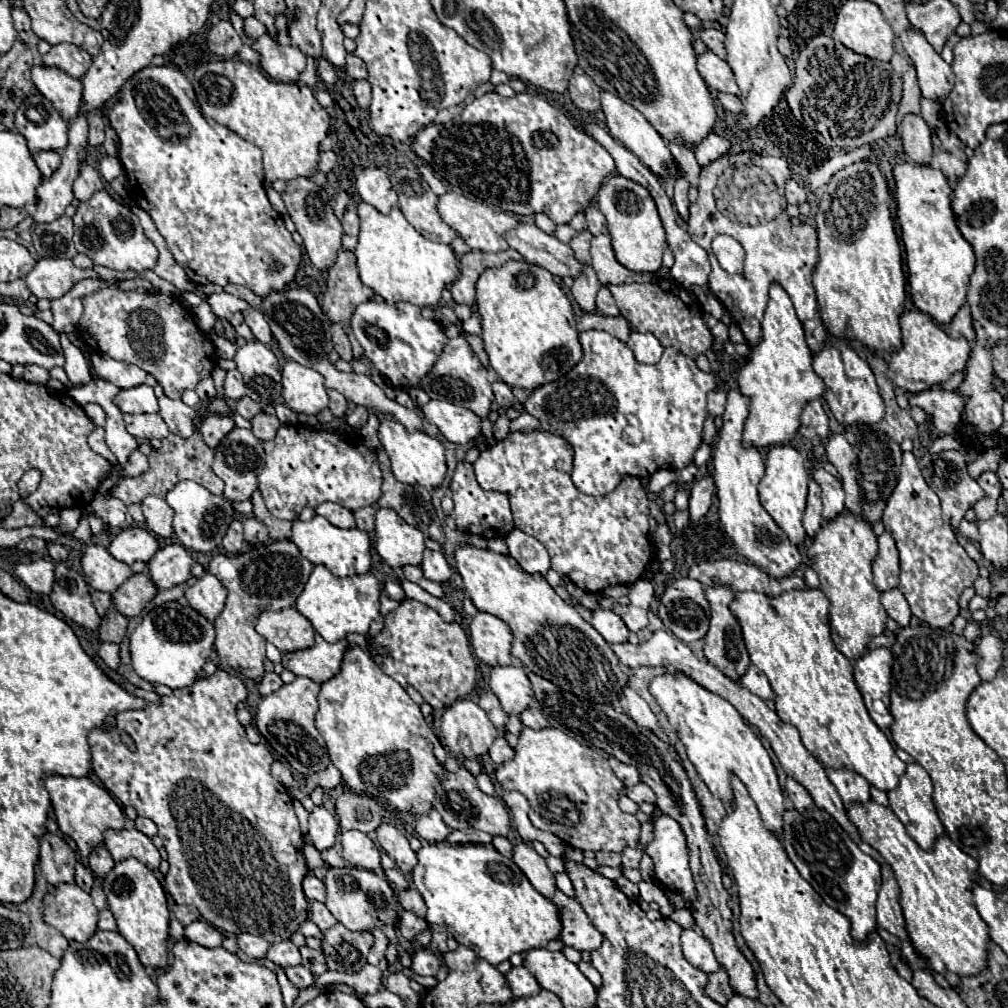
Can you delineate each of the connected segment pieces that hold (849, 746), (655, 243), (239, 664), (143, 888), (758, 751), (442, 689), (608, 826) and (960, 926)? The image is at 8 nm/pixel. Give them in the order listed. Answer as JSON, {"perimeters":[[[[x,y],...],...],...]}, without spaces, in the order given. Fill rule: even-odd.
{"perimeters":[[[[815,587],[785,591],[777,597],[769,597],[755,591],[737,591],[729,609],[743,631],[743,641],[749,651],[751,663],[767,675],[773,687],[779,719],[799,729],[805,749],[815,755],[825,767],[849,767],[881,791],[895,789],[899,777],[905,773],[905,763],[895,755],[895,749],[889,743],[887,735],[869,717],[863,705],[863,697],[853,679],[853,663],[831,641],[827,615],[829,599],[825,597],[825,593]]],[[[621,175],[609,177],[609,181],[599,189],[599,209],[607,217],[609,233],[613,239],[613,251],[617,261],[633,273],[655,273],[661,267],[661,255],[667,247],[665,231],[651,199],[649,191],[639,183],[625,179]]],[[[289,539],[257,543],[253,545],[253,549],[239,555],[213,555],[207,571],[213,573],[229,591],[225,609],[213,623],[217,631],[215,649],[223,663],[241,671],[253,681],[261,679],[261,675],[265,673],[265,639],[255,631],[255,621],[267,609],[293,607],[309,579],[311,569],[313,563],[309,563]]],[[[125,859],[105,875],[101,883],[109,909],[117,921],[117,931],[133,945],[139,961],[145,967],[165,967],[167,965],[167,937],[169,937],[169,909],[161,883],[143,863],[137,859]]],[[[681,671],[657,675],[649,683],[649,693],[655,697],[657,705],[667,715],[671,727],[685,745],[689,761],[695,765],[709,791],[725,803],[731,801],[733,793],[729,785],[729,775],[735,773],[747,787],[751,799],[755,801],[765,821],[765,827],[779,835],[783,825],[781,815],[785,811],[785,799],[775,775],[775,767],[767,749],[757,739],[753,729],[743,721],[743,717],[735,711],[735,707],[723,697],[707,691],[705,687],[699,687],[699,683],[695,683]]],[[[405,599],[399,603],[399,607],[395,611],[387,613],[385,627],[381,629],[379,635],[367,637],[365,649],[367,649],[369,657],[381,667],[381,671],[385,675],[399,681],[403,689],[415,687],[433,709],[445,709],[451,703],[463,699],[467,693],[473,691],[475,681],[477,681],[477,663],[475,663],[473,653],[471,653],[471,647],[467,645],[465,631],[457,623],[447,625],[435,609],[431,609],[429,605],[419,603],[419,601]]],[[[555,727],[545,729],[523,729],[519,735],[519,743],[515,747],[515,757],[495,769],[493,783],[499,785],[503,791],[517,789],[523,793],[531,805],[529,819],[531,823],[545,831],[557,835],[563,843],[577,847],[581,851],[623,851],[625,847],[637,847],[639,845],[639,831],[641,823],[635,815],[623,813],[617,805],[619,793],[623,791],[623,783],[613,773],[609,759],[601,755],[599,751],[581,745],[577,739],[565,735],[563,731]]],[[[873,799],[867,803],[845,803],[845,811],[851,823],[857,827],[861,839],[871,845],[885,863],[893,869],[899,883],[899,903],[905,915],[905,925],[913,947],[923,955],[933,973],[945,969],[957,975],[977,975],[987,967],[987,943],[989,933],[985,921],[979,917],[971,887],[977,861],[963,853],[947,835],[937,837],[931,851],[921,849],[905,831],[899,817]]]]}

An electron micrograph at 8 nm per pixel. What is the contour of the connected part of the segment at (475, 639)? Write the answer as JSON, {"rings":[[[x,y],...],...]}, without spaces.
{"rings":[[[479,611],[469,625],[469,639],[477,659],[483,663],[491,667],[511,663],[513,635],[499,617]]]}

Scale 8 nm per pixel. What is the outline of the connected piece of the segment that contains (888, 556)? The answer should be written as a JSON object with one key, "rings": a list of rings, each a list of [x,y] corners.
{"rings":[[[887,531],[879,535],[879,553],[873,559],[873,583],[881,593],[899,583],[899,555],[893,537]]]}

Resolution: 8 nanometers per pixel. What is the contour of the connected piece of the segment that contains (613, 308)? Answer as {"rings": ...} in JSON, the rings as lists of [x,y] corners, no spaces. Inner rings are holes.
{"rings":[[[601,287],[599,293],[597,293],[597,311],[601,315],[609,315],[609,317],[619,315],[619,309],[617,309],[617,305],[613,301],[613,295],[611,295],[611,291],[607,287]]]}

